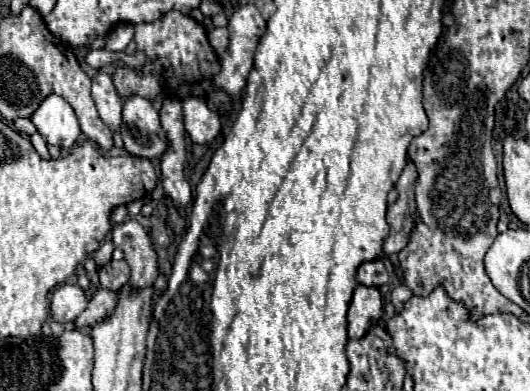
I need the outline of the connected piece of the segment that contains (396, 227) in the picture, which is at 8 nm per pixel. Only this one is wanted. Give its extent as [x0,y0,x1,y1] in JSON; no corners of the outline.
[382,159,418,257]

